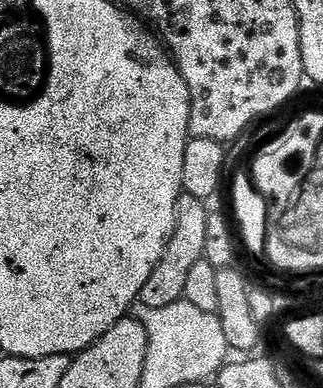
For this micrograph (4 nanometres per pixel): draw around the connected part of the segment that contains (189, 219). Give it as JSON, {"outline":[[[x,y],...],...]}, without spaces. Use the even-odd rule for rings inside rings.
{"outline":[[[186,193],[179,196],[173,237],[169,241],[161,261],[157,261],[157,269],[153,269],[149,281],[145,281],[145,289],[141,289],[138,302],[144,303],[152,309],[158,309],[182,300],[193,265],[197,265],[197,261],[201,261],[209,251],[207,238],[212,238],[213,233],[209,229],[207,220],[208,210],[208,204],[202,199]]]}

